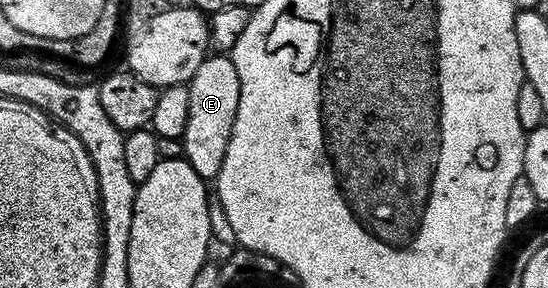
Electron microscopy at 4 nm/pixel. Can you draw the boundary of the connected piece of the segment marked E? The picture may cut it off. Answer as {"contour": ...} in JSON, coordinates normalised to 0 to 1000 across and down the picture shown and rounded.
{"contour":[[[380,191],[359,233],[359,260],[341,295],[345,316],[345,427],[330,479],[332,542],[372,628],[385,635],[400,611],[403,566],[411,566],[411,524],[432,413],[432,358],[440,330],[440,274],[432,274],[432,233],[414,191]]]}

